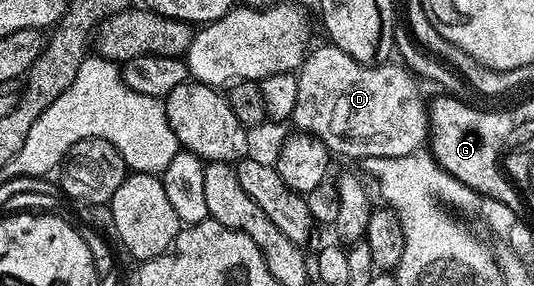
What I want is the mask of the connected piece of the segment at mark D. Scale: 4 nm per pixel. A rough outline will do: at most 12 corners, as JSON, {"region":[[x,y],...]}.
{"region":[[316,44],[294,128],[332,154],[424,148],[429,109],[402,64]]}

